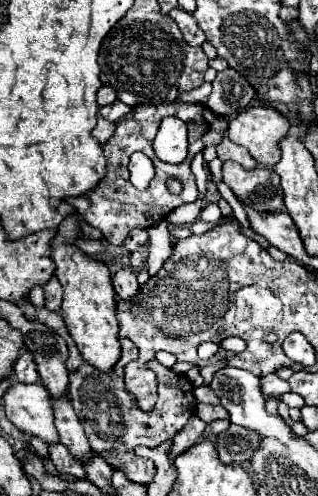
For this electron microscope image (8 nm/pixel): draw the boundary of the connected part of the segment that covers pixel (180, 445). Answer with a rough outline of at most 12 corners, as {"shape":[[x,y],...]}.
{"shape":[[198,415],[172,441],[170,461],[188,451],[206,429]]}

